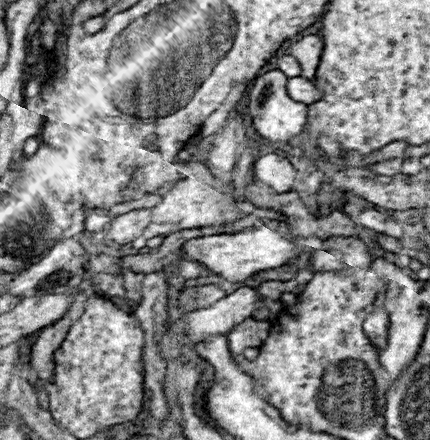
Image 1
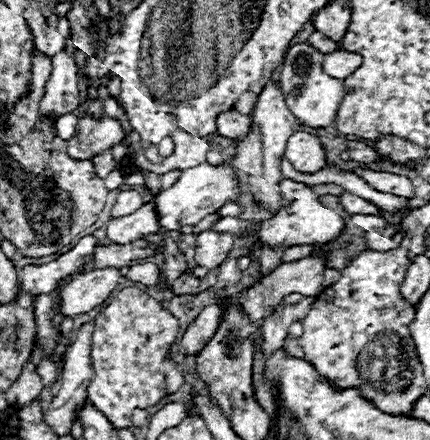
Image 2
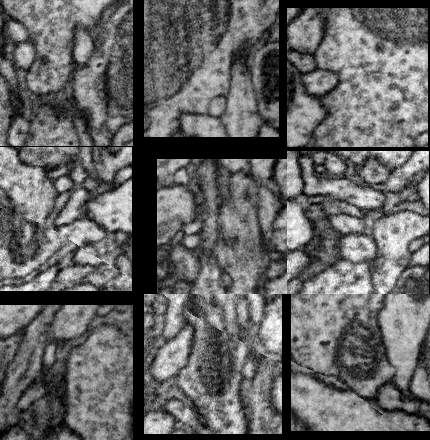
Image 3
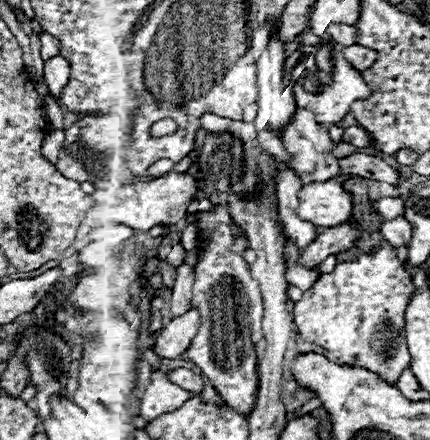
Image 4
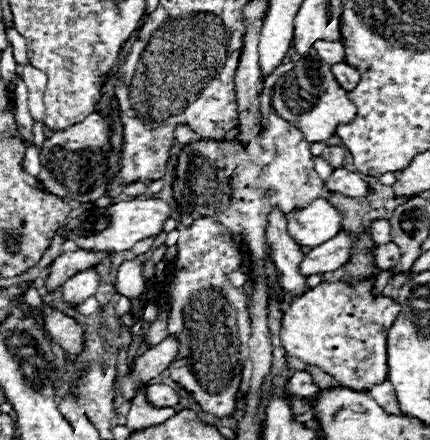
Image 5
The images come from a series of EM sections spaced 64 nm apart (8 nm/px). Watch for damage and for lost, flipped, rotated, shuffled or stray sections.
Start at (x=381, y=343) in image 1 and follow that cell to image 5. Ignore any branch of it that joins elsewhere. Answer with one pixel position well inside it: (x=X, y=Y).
(x=411, y=222)

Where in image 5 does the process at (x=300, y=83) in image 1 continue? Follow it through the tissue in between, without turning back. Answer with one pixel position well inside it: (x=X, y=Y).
(x=348, y=77)

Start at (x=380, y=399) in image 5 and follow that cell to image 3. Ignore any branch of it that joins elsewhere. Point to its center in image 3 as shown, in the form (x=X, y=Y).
(x=390, y=398)

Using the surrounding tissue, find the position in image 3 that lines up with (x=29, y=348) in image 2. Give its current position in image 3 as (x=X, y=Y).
(x=9, y=385)

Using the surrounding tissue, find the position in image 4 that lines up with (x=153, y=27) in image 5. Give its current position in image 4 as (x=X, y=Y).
(x=172, y=6)

